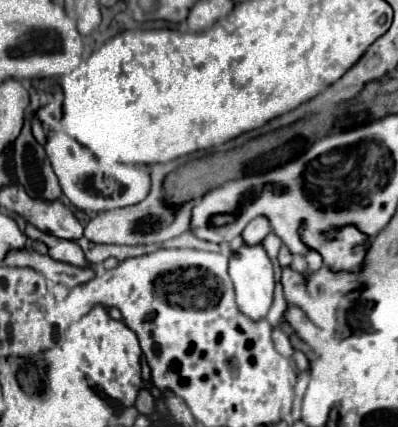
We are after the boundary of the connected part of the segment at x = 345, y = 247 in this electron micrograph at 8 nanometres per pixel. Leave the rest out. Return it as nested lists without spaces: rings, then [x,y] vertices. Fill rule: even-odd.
[[[345,226],[345,232],[341,232],[337,240],[329,240],[329,242],[313,236],[307,228],[301,228],[301,236],[305,244],[321,252],[325,264],[331,266],[333,270],[353,268],[353,264],[361,260],[361,252],[365,252],[365,248],[357,248],[357,244],[361,244],[361,232],[357,232],[357,228]]]

